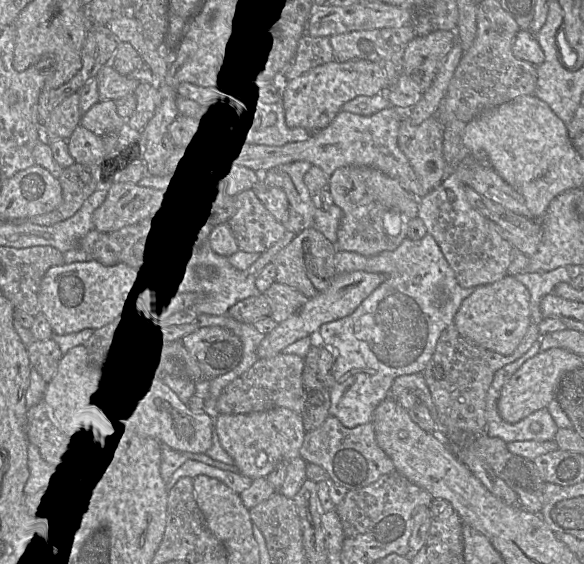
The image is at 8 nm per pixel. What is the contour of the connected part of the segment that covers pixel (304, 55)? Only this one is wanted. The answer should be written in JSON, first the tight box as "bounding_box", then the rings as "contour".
{"bounding_box":[286,35,334,81],"contour":[[[307,35],[299,46],[296,58],[286,70],[287,77],[292,81],[303,73],[334,60],[330,37]]]}

